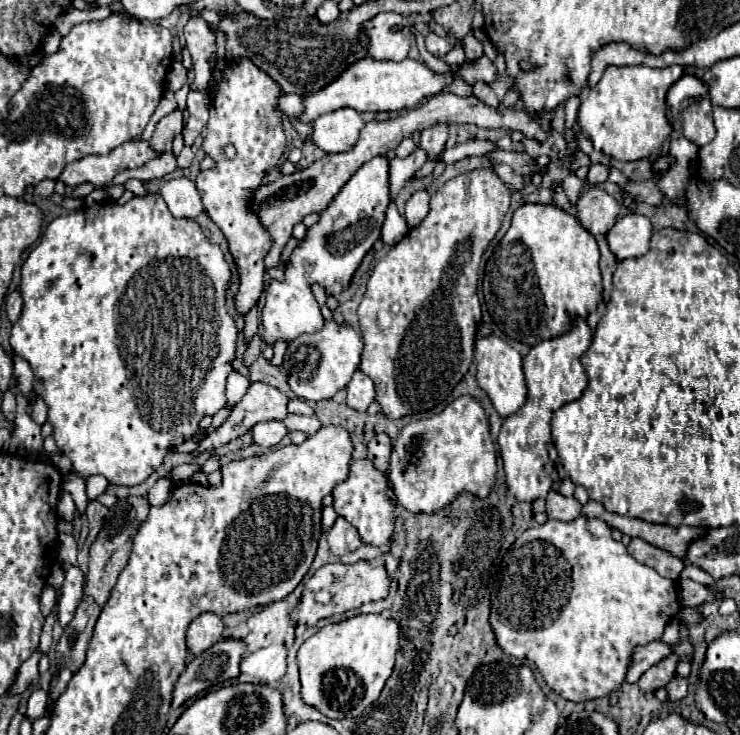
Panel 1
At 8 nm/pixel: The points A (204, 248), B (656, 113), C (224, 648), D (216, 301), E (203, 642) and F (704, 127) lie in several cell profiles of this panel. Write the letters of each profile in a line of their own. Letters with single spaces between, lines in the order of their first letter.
A D
B
C
E
F

